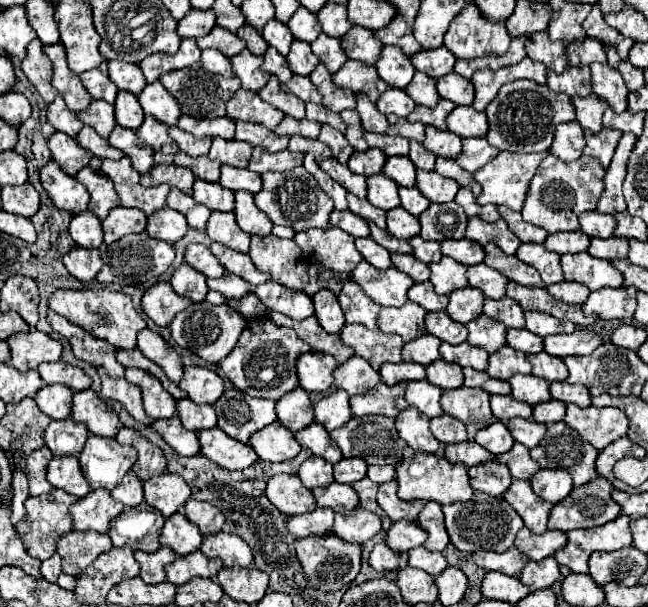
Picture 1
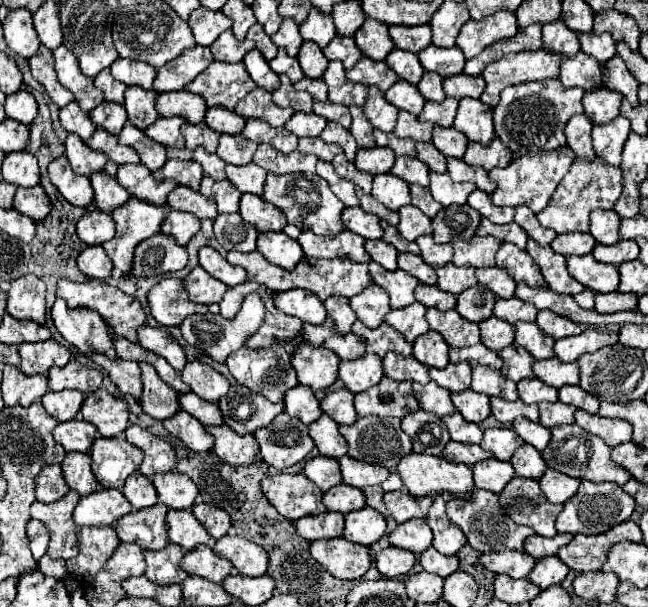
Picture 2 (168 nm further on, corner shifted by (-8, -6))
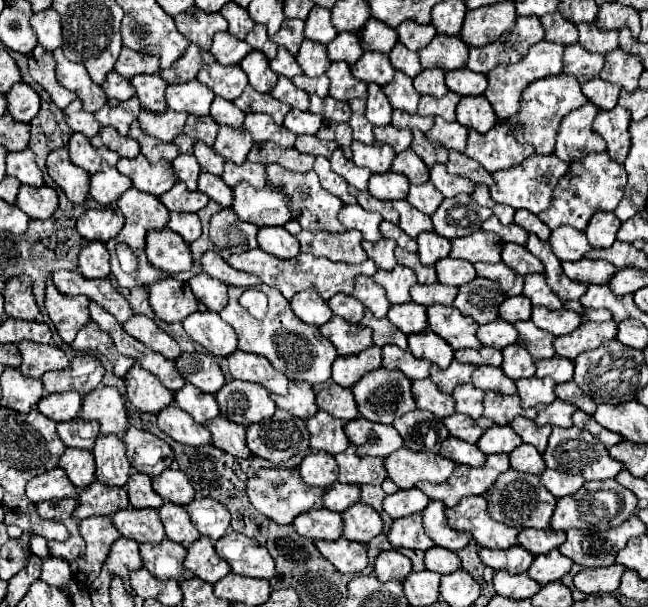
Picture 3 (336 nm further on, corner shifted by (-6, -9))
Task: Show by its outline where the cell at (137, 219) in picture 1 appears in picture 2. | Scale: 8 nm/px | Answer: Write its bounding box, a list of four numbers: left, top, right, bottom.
[102,199,170,275]

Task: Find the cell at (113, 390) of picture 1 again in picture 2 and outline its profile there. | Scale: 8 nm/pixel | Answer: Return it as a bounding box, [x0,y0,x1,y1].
[90,355,142,401]

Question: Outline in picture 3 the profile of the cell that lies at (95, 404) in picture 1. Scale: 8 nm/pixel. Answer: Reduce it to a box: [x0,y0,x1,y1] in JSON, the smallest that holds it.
[82,388,128,436]

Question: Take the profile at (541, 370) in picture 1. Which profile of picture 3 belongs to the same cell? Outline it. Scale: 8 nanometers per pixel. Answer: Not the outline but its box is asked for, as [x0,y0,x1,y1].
[536,356,574,382]

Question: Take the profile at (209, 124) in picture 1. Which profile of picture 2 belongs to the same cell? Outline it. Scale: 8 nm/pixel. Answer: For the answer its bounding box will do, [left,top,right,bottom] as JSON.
[204,107,246,135]

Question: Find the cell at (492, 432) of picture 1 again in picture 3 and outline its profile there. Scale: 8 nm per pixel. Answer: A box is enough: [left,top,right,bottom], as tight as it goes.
[476,424,522,454]

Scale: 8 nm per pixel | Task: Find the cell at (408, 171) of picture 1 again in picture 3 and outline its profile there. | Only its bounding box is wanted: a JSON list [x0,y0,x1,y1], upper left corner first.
[392,148,428,184]

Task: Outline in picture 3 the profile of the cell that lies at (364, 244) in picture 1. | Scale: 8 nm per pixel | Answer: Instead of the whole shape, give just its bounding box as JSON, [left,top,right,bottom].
[362,238,396,270]

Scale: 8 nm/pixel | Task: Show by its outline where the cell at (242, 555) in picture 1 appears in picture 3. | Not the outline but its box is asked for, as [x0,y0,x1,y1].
[214,532,276,580]

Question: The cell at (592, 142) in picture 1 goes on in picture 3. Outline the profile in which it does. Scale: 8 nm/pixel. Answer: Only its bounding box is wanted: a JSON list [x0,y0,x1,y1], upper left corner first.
[594,106,630,162]

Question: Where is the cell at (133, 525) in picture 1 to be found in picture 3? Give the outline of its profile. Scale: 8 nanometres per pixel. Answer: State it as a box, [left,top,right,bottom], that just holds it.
[112,508,164,544]

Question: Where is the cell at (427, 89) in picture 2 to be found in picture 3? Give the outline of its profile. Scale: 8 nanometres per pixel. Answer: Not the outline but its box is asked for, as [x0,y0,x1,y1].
[414,68,448,98]

